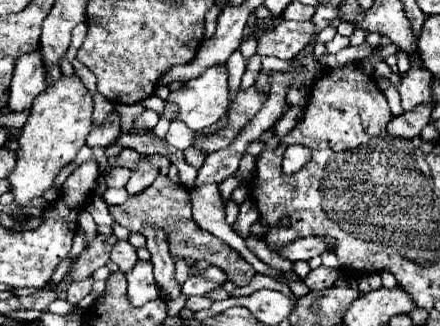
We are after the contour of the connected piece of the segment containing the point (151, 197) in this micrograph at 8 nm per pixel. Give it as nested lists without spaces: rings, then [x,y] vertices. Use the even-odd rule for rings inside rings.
[[[157,176],[155,182],[147,190],[135,194],[135,196],[129,196],[129,200],[121,206],[109,206],[109,212],[117,224],[125,226],[131,232],[143,234],[143,230],[147,226],[163,228],[167,234],[169,250],[171,250],[173,258],[205,260],[213,266],[219,266],[221,270],[225,270],[229,274],[229,280],[235,282],[237,286],[249,286],[257,274],[255,268],[237,250],[233,250],[229,244],[225,244],[211,232],[207,232],[195,224],[195,220],[191,216],[191,200],[189,200],[187,188],[171,182],[169,176]]]

